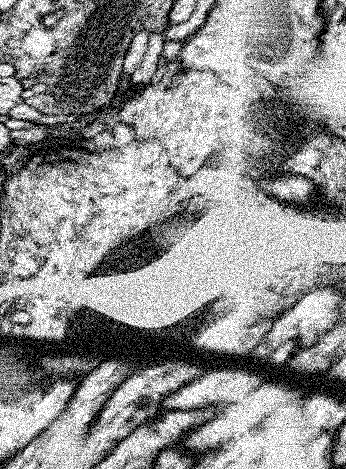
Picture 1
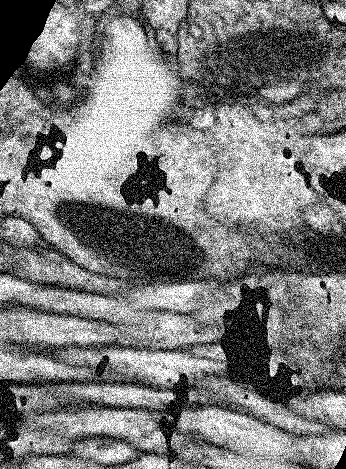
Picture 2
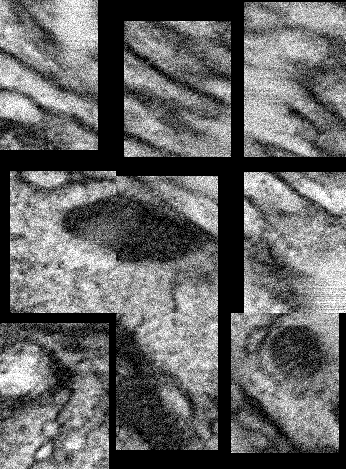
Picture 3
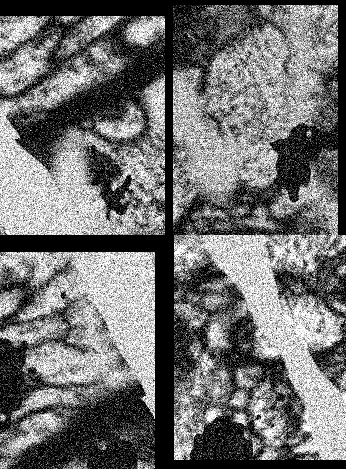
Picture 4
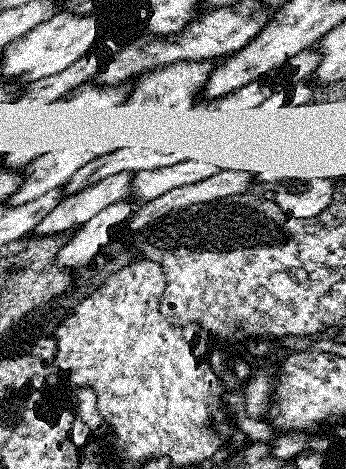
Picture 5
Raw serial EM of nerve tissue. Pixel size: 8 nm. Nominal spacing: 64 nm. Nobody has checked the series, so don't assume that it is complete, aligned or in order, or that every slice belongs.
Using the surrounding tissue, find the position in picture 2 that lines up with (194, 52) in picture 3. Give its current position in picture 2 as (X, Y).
(73, 416)

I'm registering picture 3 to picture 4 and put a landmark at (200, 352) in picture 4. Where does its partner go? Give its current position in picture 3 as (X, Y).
(96, 388)

